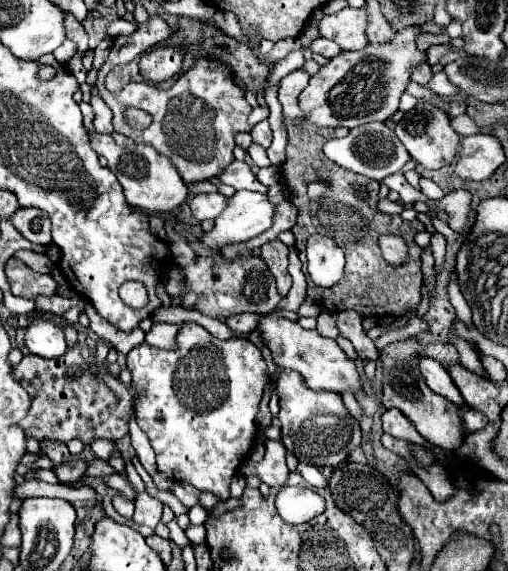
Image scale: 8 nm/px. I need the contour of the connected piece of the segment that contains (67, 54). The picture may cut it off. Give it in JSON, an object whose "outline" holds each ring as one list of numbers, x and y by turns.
{"outline":[[64,41,56,51,54,51,54,57,60,61,60,63,66,63,66,61,70,61,72,59,72,55,74,55,74,45,72,45,72,41]]}

